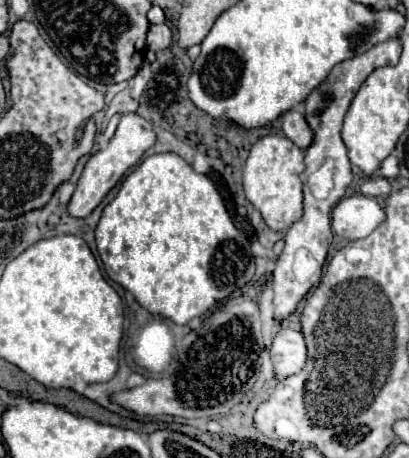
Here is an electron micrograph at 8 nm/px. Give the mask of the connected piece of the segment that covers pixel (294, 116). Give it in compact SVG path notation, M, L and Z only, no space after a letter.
M296 105L292 109L288 109L282 115L282 131L284 135L294 141L300 149L306 149L312 143L312 129L308 127L306 119L304 119L304 111L302 105Z

